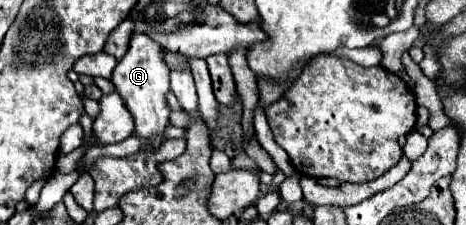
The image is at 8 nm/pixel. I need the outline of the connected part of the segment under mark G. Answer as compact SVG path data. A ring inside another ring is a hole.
M134 32L130 40L130 48L122 60L118 60L112 78L116 86L116 92L122 96L128 112L134 118L136 130L134 136L140 140L146 140L144 148L140 152L154 152L166 142L166 128L170 126L170 106L166 100L166 94L170 92L170 70L164 62L164 48L150 40L146 34Z

